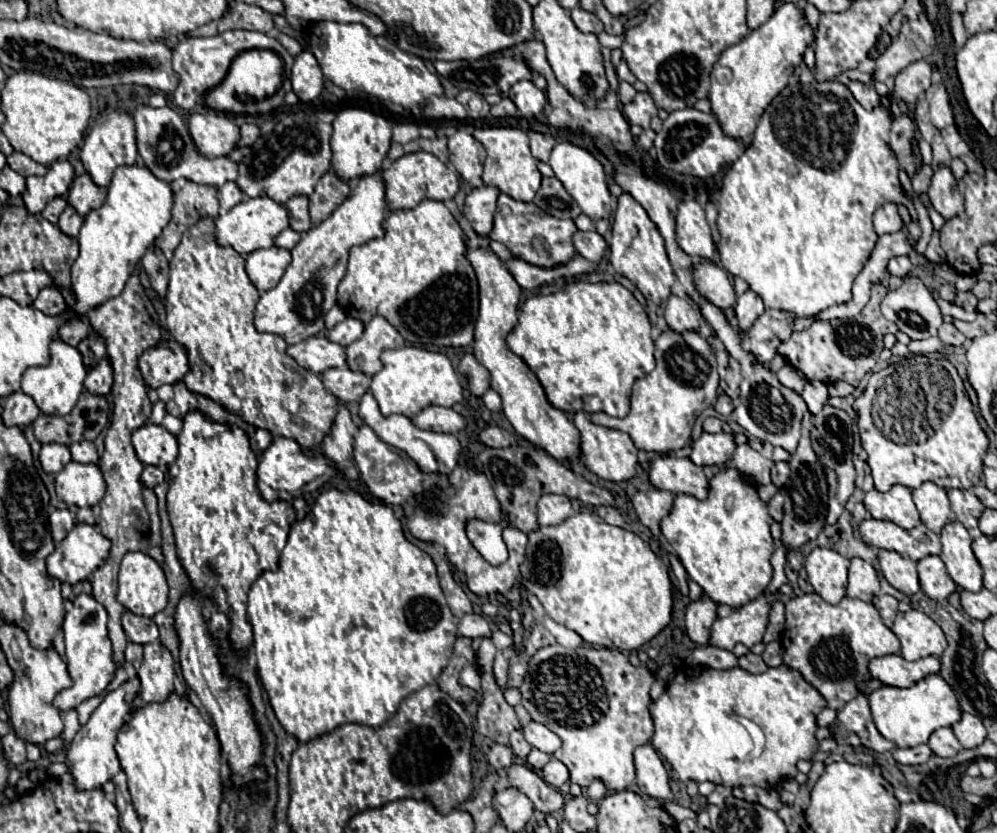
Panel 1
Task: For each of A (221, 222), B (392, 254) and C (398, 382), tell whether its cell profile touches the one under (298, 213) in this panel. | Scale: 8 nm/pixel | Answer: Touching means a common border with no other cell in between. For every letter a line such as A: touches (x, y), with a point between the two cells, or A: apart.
A: touches (289, 214)
B: apart
C: apart

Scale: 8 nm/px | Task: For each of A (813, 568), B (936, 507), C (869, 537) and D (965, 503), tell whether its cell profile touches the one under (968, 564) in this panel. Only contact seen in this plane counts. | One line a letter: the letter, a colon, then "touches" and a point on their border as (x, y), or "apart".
A: apart
B: touches (946, 525)
C: touches (940, 544)
D: touches (964, 526)

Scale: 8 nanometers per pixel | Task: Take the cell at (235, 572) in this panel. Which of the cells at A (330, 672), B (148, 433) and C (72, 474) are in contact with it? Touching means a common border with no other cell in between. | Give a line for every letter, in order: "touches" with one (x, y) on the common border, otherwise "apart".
A: touches (257, 578)
B: touches (177, 454)
C: apart

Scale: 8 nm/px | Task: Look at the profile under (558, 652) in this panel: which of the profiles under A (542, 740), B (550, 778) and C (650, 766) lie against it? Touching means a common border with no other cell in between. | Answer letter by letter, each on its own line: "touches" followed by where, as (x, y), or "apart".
A: touches (553, 733)
B: touches (564, 764)
C: touches (634, 761)

